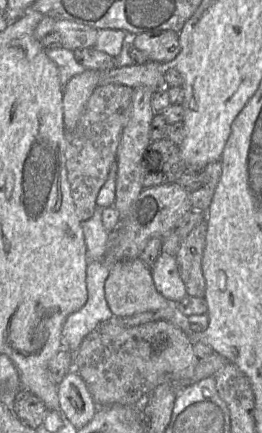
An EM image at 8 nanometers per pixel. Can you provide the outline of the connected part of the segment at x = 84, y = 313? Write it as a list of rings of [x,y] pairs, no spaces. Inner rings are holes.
[[[89,260],[87,265],[88,299],[78,311],[70,314],[62,327],[64,348],[77,351],[84,338],[113,313],[105,298],[105,282],[110,267],[102,261]]]

